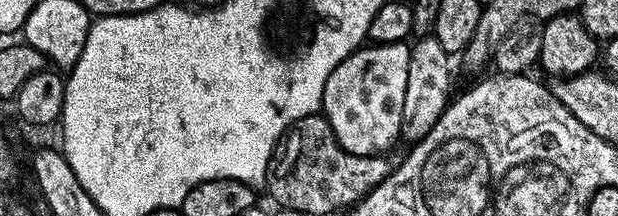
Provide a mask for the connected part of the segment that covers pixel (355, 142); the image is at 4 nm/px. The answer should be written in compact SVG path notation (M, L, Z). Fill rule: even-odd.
M397 42L396 44L384 44L379 46L377 44L366 44L354 51L346 59L341 62L337 68L332 72L332 76L328 76L328 84L324 84L324 96L322 97L321 113L330 122L332 132L336 136L336 140L348 152L352 152L356 156L368 156L369 158L375 156L382 156L387 153L386 149L393 144L394 141L399 141L401 135L401 113L403 111L405 88L407 87L408 77L408 60L411 47L406 42Z

